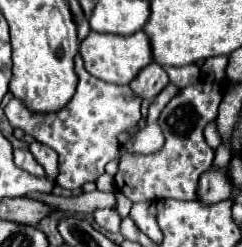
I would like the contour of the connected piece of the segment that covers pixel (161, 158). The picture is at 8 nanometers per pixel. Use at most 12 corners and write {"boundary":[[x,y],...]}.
{"boundary":[[197,80],[163,108],[161,152],[125,156],[131,202],[195,200],[223,88]]}

